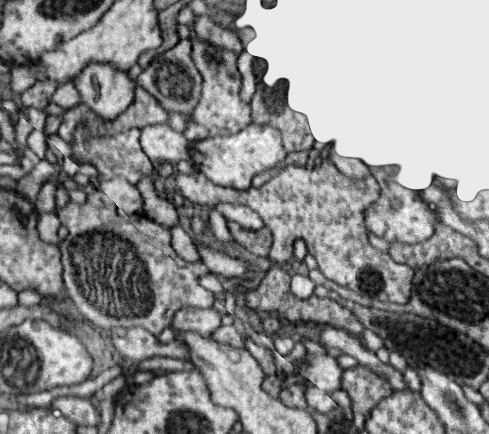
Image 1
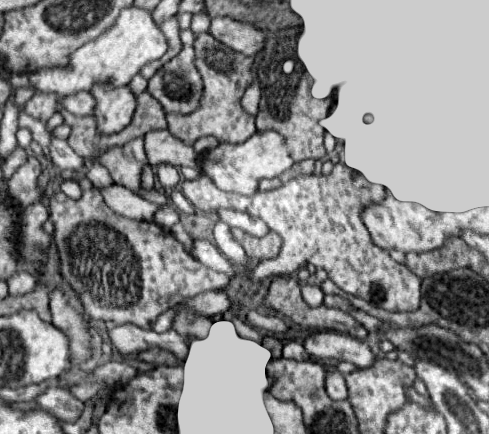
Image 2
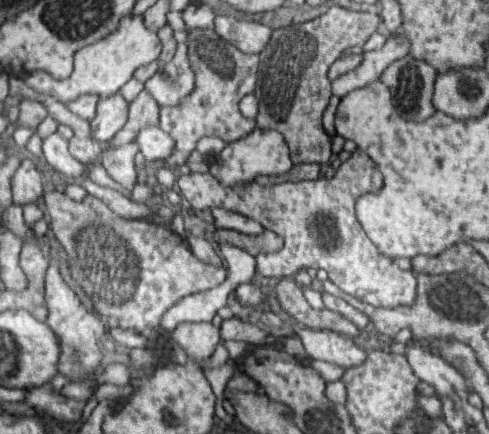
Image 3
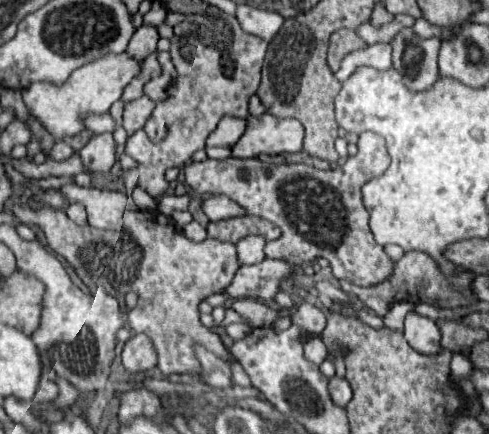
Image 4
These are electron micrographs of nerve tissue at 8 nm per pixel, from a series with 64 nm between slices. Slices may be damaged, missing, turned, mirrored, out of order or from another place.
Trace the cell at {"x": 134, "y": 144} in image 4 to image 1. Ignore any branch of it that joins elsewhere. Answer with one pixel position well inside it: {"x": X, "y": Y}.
{"x": 160, "y": 143}

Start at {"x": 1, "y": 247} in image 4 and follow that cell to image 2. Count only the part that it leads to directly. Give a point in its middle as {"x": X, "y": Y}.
{"x": 21, "y": 282}

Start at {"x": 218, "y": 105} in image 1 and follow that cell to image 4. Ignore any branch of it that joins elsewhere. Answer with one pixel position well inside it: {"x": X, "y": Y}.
{"x": 222, "y": 70}

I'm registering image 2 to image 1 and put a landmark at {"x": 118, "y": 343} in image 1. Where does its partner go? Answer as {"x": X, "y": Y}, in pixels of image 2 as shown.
{"x": 109, "y": 336}

